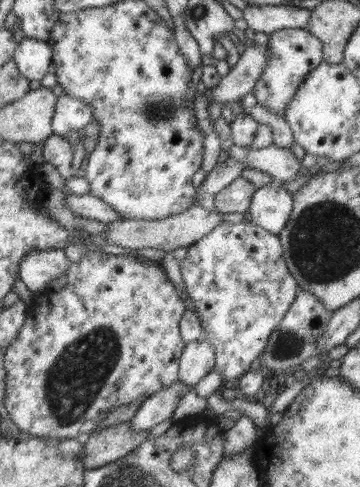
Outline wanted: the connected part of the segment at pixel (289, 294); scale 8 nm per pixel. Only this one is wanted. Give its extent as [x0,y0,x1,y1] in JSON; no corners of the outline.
[179,221,299,380]

